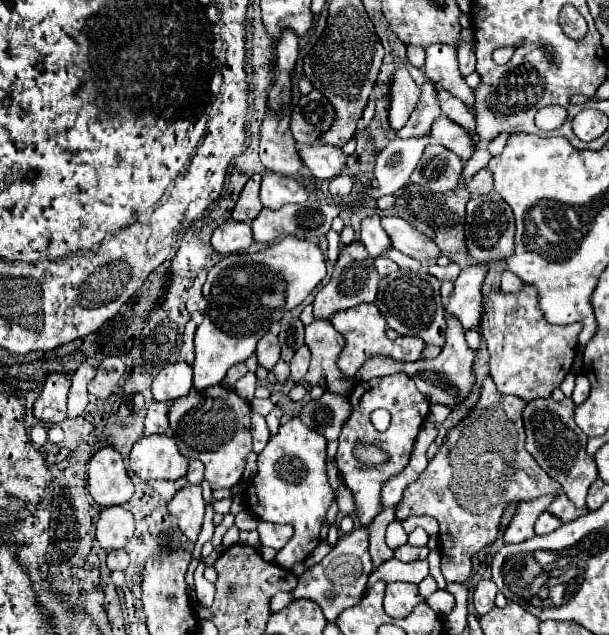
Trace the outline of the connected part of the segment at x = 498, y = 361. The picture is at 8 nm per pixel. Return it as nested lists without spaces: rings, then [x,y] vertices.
[[[525,283],[517,293],[505,293],[501,289],[489,291],[483,299],[481,335],[489,349],[491,377],[497,389],[501,393],[523,397],[525,401],[549,397],[571,371],[581,329],[583,323],[551,325],[541,313],[539,295],[533,285]]]

